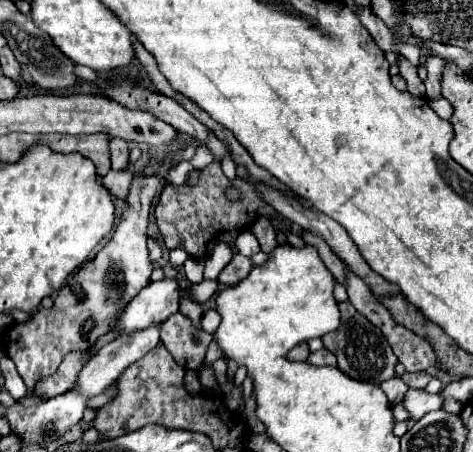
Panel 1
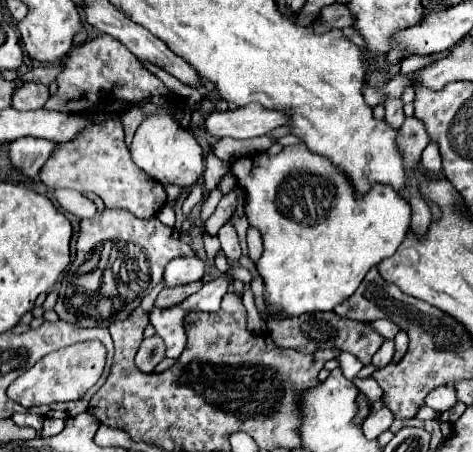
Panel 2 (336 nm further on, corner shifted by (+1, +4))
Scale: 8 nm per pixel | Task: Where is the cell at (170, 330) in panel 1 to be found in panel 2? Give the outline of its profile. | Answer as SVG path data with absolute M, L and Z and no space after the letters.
M155 334L155 336L143 340L143 344L141 344L141 348L139 348L137 356L135 356L135 364L143 372L153 372L155 366L163 358L167 358L165 356L165 342Z

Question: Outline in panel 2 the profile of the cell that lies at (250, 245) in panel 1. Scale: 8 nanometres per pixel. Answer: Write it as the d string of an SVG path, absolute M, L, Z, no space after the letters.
M225 222L217 234L217 238L221 240L221 248L223 252L227 254L229 260L233 262L239 262L243 252L241 252L241 246L239 246L239 238L237 238L237 230L233 226L233 222Z

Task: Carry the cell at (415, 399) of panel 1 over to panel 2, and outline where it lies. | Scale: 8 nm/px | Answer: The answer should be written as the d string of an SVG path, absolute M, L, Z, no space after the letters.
M439 386L439 388L431 390L431 394L427 394L427 398L425 398L425 404L437 412L445 412L445 410L453 408L455 402L457 402L457 396L455 396L453 386Z

